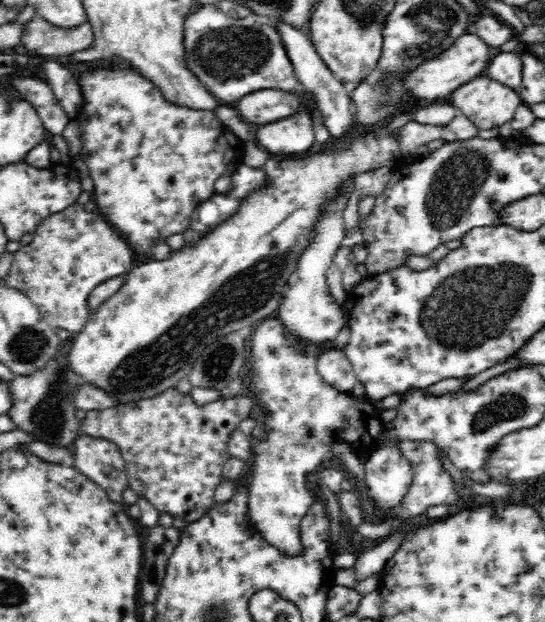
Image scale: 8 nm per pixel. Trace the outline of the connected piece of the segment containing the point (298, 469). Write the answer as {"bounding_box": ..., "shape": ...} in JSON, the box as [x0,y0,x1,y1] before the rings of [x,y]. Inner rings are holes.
{"bounding_box":[246,316,382,555],"shape":[[[276,316],[273,319],[263,319],[261,324],[256,324],[251,330],[248,343],[253,362],[249,375],[253,380],[249,390],[267,412],[267,417],[264,435],[253,443],[254,456],[250,461],[253,480],[247,487],[246,516],[269,544],[287,555],[299,555],[303,548],[300,523],[315,500],[307,491],[306,475],[324,460],[336,457],[331,451],[331,446],[335,443],[349,444],[365,458],[370,446],[382,439],[382,425],[378,423],[381,419],[378,410],[365,397],[339,392],[324,382],[317,369],[316,355],[301,349]]]}

